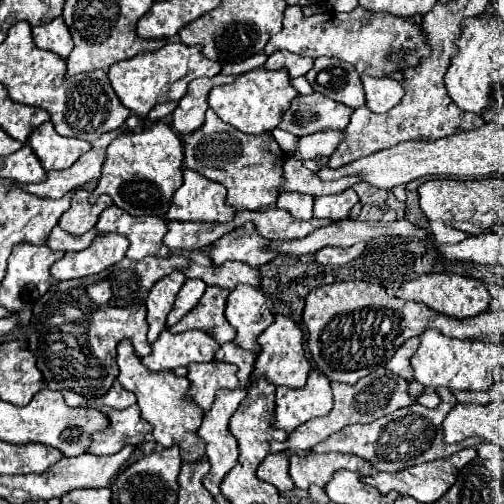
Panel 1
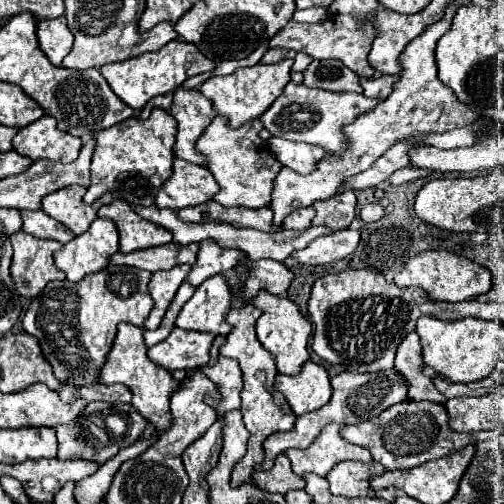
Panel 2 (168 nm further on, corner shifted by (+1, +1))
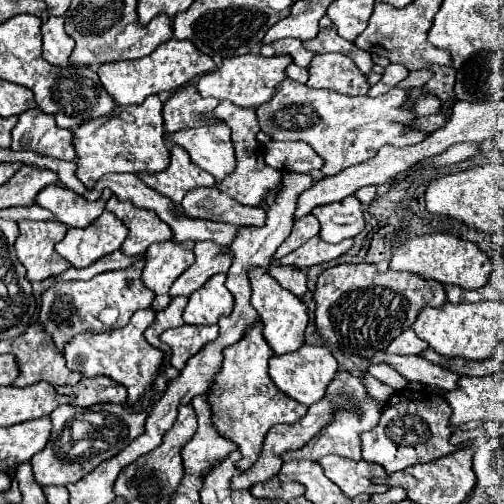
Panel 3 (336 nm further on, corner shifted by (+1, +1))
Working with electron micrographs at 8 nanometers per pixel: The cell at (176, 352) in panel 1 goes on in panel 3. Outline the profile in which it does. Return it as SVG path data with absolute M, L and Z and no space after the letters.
M182 325L174 329L166 329L160 339L172 347L172 357L170 363L176 369L182 369L186 361L198 353L208 341L218 337L218 325Z

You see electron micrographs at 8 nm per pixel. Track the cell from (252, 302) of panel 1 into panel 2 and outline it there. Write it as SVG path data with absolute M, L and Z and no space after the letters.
M246 303L246 305L238 307L238 309L232 307L226 313L226 323L232 325L232 331L226 337L226 343L220 347L222 355L238 359L240 369L244 373L244 389L242 389L242 407L240 407L240 411L242 411L242 421L244 421L246 429L250 431L248 451L232 471L232 487L240 487L242 483L252 483L252 471L264 459L264 451L262 451L264 439L268 435L272 435L272 433L278 433L278 431L292 431L294 421L296 421L296 417L294 417L290 405L286 403L286 399L280 393L276 393L276 389L274 389L274 377L278 373L274 355L270 351L266 351L262 347L262 343L256 339L254 325L256 325L260 313L262 311L256 309L252 303Z

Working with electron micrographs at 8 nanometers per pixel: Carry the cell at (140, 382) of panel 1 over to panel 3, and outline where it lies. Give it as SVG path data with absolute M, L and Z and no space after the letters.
M142 309L136 311L128 325L122 329L106 331L106 333L80 333L74 335L64 347L66 355L66 367L72 371L80 371L84 377L96 377L96 375L106 375L120 385L126 387L128 391L128 403L134 405L146 391L152 389L152 381L160 369L160 363L164 359L164 353L156 347L152 347L144 339L146 327L150 327L156 321L156 311L154 309Z

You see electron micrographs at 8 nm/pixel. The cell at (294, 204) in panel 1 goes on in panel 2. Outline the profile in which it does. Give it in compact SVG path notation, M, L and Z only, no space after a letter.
M300 207L300 209L294 209L294 213L290 213L284 219L282 225L284 225L284 229L298 229L298 231L302 231L302 229L310 227L310 221L312 221L314 215L316 213L314 213L312 207Z

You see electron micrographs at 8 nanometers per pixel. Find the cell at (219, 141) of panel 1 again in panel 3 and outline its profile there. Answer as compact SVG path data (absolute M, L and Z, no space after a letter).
M220 101L218 107L214 109L214 115L218 119L222 119L224 123L228 123L228 127L232 129L232 143L236 149L236 171L230 177L226 177L218 187L222 189L222 193L234 197L236 201L240 201L244 205L262 205L266 193L280 185L282 173L264 163L264 147L256 141L256 133L260 131L256 111L236 107L230 101Z

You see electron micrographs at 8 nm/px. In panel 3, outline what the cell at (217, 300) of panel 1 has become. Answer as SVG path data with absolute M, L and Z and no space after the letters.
M218 273L188 297L188 305L184 309L184 323L212 325L222 315L232 313L234 297L224 289L224 281L226 273Z

